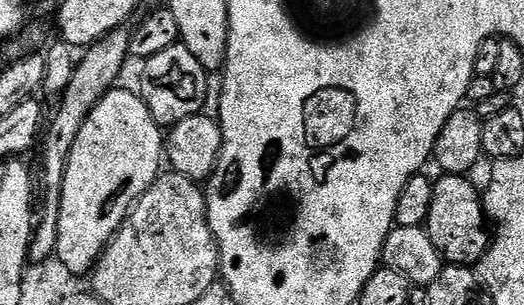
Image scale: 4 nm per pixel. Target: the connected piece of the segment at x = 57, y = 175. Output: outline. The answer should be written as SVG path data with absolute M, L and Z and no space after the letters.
M120 29L118 31L110 31L104 39L97 40L92 47L86 48L82 52L79 60L78 67L75 68L73 73L73 81L69 81L67 92L63 94L63 98L58 100L55 111L55 116L50 116L49 122L46 124L45 130L41 135L41 146L39 151L39 177L37 179L43 182L43 216L38 216L37 226L33 231L33 238L29 249L27 250L28 260L32 264L45 261L46 258L55 255L55 246L57 245L57 217L59 216L59 202L61 201L61 189L65 181L65 165L69 161L69 153L71 146L75 140L75 135L79 131L79 126L83 124L87 114L97 105L97 101L101 101L101 97L105 97L107 92L116 86L115 83L119 79L119 74L123 71L123 66L129 63L129 41L131 40L130 34L126 30Z

